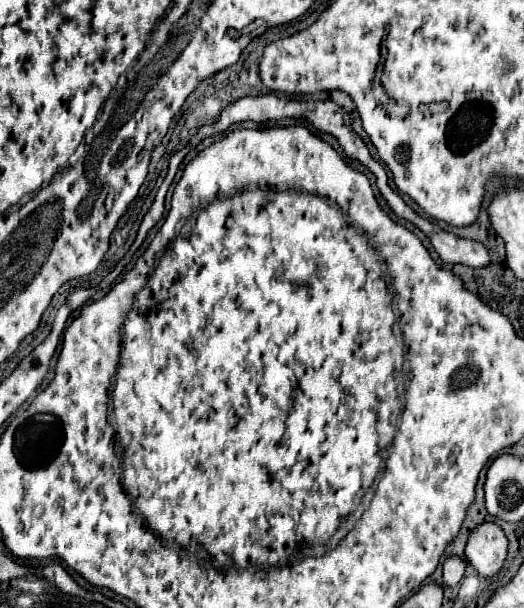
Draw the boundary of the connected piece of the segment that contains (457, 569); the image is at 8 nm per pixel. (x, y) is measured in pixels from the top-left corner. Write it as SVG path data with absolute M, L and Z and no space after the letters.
M448 556L444 562L444 586L456 586L460 582L460 578L464 576L464 568L466 568L466 560L460 556Z

